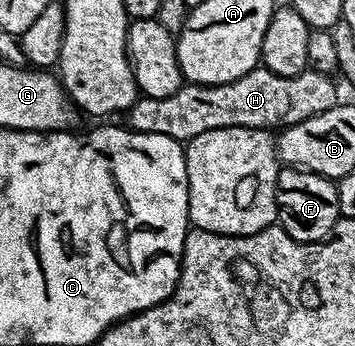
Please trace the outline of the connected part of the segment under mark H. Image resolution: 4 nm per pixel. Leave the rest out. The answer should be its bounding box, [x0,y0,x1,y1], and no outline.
[126,68,336,144]

